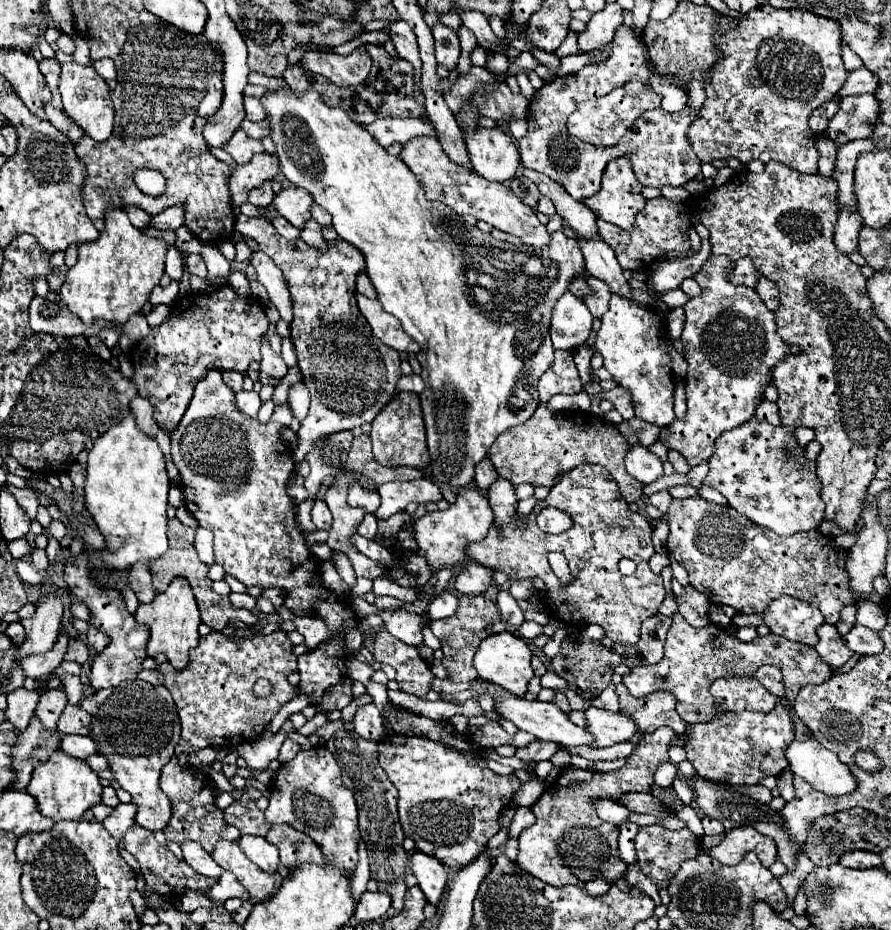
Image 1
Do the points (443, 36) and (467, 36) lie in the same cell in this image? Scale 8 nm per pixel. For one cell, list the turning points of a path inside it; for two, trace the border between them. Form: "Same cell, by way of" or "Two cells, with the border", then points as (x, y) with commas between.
Two cells, with the border (458, 34), (461, 54), (463, 56)

